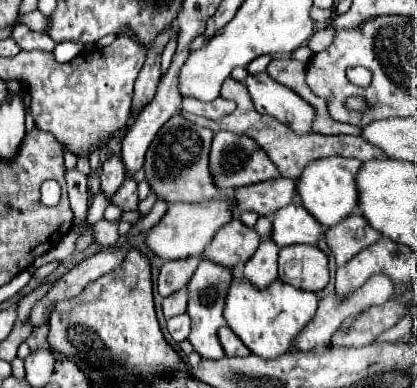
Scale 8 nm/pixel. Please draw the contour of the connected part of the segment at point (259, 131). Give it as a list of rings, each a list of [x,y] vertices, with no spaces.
[[[227,78],[221,86],[221,97],[227,98],[227,100],[235,100],[237,108],[233,110],[233,114],[227,114],[223,116],[221,120],[205,120],[205,118],[199,118],[199,116],[193,116],[189,112],[183,112],[181,110],[181,116],[197,126],[205,126],[213,132],[221,132],[221,130],[227,130],[227,132],[233,132],[233,134],[239,134],[239,136],[249,136],[251,140],[255,140],[265,152],[267,156],[277,164],[277,168],[281,170],[281,174],[285,178],[297,178],[297,174],[301,174],[301,168],[311,162],[311,160],[319,160],[319,158],[327,158],[327,156],[345,156],[345,158],[357,158],[357,160],[373,160],[373,158],[383,158],[383,152],[377,150],[373,144],[365,142],[361,136],[323,136],[323,134],[305,134],[305,136],[297,136],[293,134],[293,130],[281,126],[281,122],[277,122],[275,118],[271,116],[263,116],[259,114],[255,108],[253,108],[253,102],[251,102],[251,96],[245,88],[243,82],[237,82],[233,78]]]

